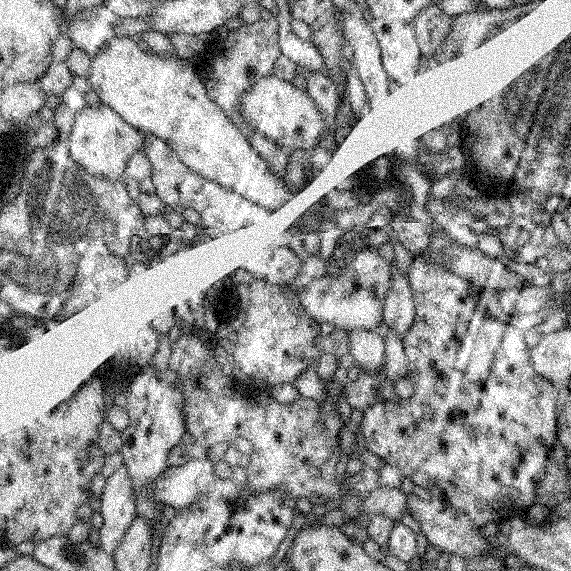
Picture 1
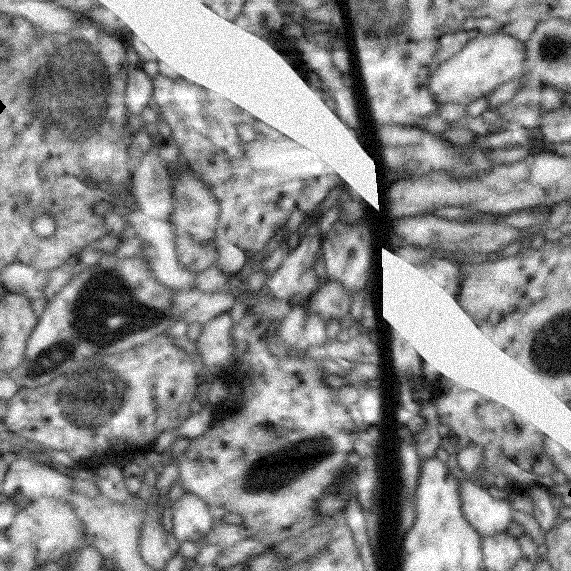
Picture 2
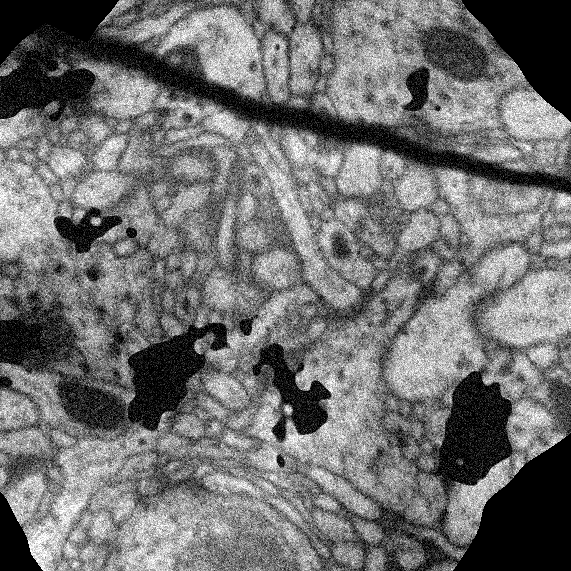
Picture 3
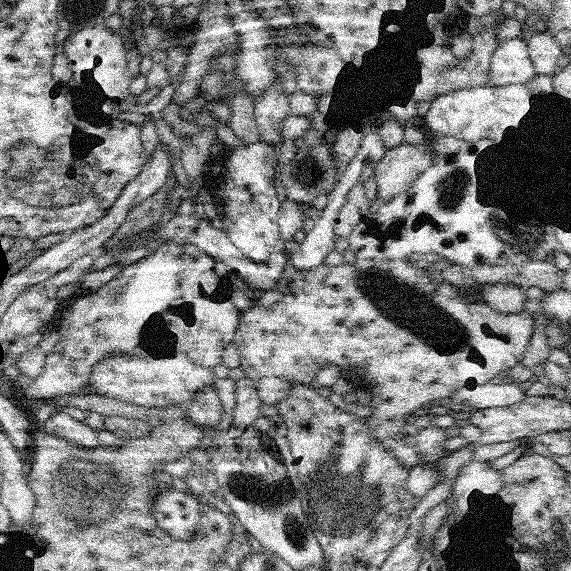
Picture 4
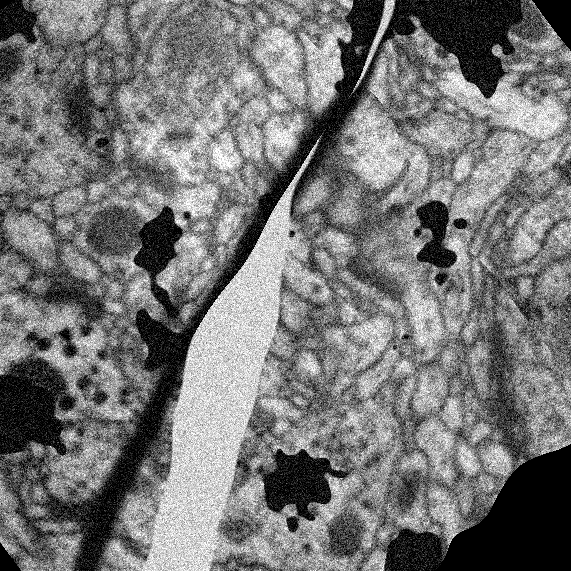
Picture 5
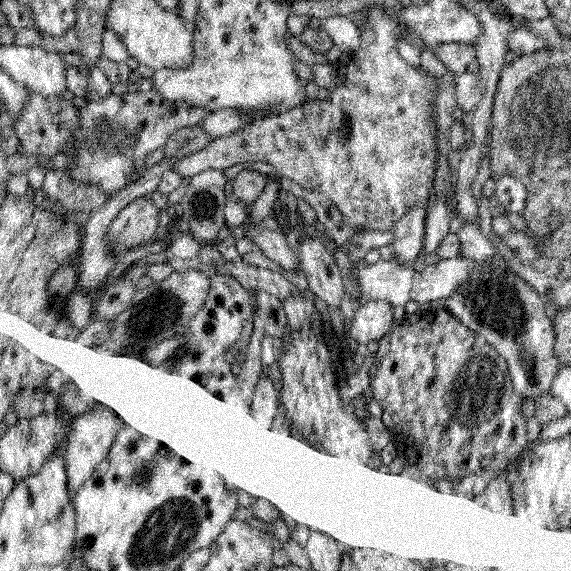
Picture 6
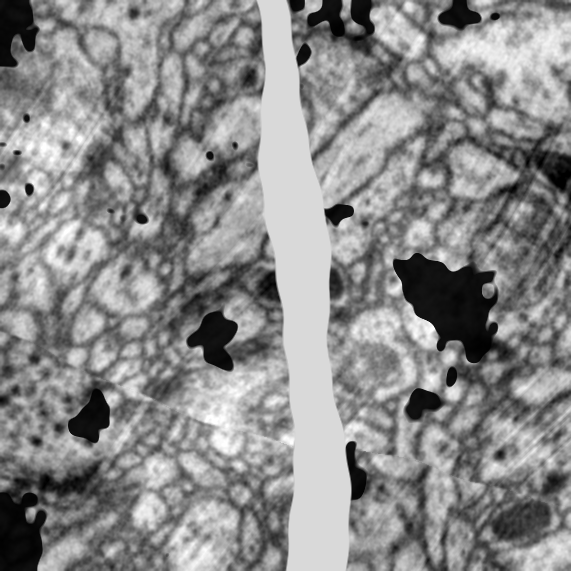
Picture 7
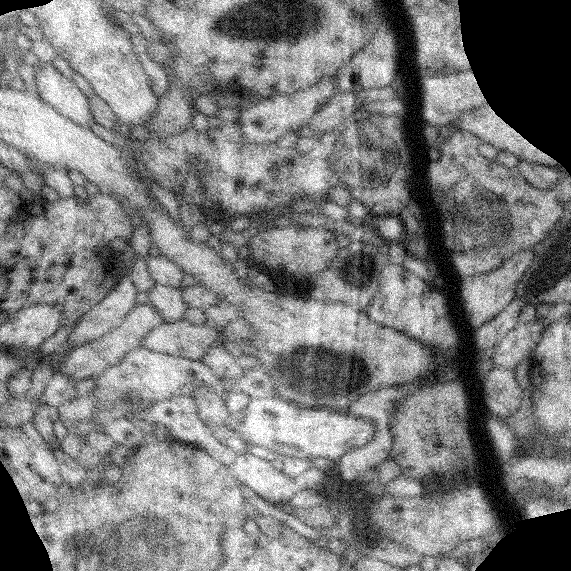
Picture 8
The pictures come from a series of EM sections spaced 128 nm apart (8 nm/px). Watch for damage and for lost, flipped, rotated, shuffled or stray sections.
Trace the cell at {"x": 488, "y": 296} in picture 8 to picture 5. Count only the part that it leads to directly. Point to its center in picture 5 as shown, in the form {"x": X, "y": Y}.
{"x": 278, "y": 56}

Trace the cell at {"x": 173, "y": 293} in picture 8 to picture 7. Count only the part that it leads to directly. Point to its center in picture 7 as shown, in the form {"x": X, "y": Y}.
{"x": 87, "y": 327}

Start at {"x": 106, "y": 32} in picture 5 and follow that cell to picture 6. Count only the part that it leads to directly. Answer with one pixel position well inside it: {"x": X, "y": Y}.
{"x": 77, "y": 199}

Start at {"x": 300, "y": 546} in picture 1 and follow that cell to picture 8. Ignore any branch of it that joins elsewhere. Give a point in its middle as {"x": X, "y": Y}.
{"x": 96, "y": 50}

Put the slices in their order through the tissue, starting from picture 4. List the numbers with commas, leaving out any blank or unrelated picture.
4, 2, 6, 3, 5, 1, 7, 8

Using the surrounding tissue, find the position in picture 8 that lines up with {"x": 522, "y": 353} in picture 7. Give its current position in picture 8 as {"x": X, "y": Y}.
{"x": 439, "y": 141}

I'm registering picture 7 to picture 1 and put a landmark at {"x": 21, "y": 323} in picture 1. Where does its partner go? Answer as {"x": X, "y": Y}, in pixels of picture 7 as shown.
{"x": 526, "y": 337}

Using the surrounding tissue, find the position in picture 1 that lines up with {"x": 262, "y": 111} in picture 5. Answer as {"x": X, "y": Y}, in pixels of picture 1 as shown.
{"x": 150, "y": 188}

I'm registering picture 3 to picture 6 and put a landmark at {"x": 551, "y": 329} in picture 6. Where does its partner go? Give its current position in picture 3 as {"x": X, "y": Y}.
{"x": 66, "y": 428}

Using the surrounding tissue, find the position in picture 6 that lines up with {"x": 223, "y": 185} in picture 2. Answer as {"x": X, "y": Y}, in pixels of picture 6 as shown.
{"x": 390, "y": 180}

